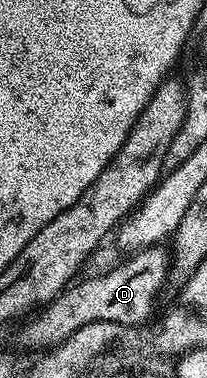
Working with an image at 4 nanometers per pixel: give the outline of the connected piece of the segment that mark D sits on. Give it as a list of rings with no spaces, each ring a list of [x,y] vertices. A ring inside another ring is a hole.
[[[157,244],[137,250],[125,258],[128,259],[121,266],[116,266],[105,274],[73,281],[54,301],[23,323],[25,326],[16,334],[17,344],[24,350],[47,352],[65,342],[86,324],[116,322],[119,326],[131,328],[144,321],[152,310],[156,292],[164,285],[169,272],[166,250],[163,245]]]

